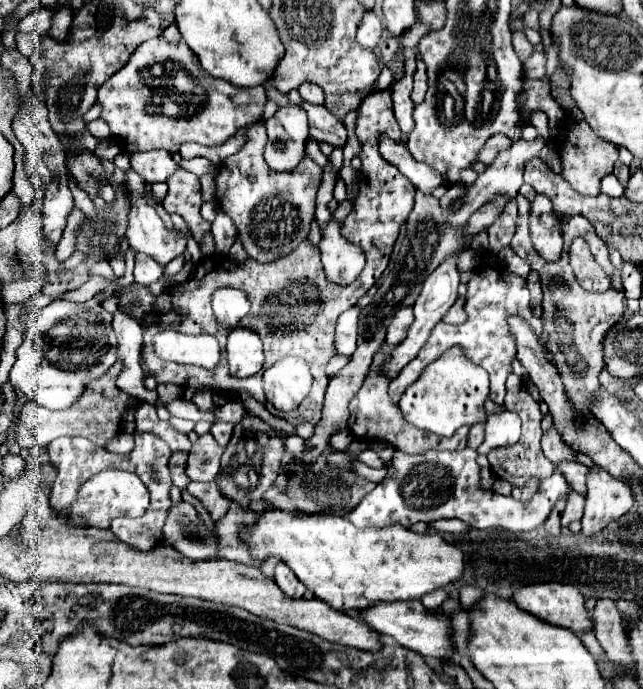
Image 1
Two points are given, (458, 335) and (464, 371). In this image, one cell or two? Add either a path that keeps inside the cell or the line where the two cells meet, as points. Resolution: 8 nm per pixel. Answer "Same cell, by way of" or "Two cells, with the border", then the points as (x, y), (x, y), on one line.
Two cells, with the border (412, 385), (432, 362), (441, 358), (449, 349), (458, 347), (463, 350), (463, 355), (471, 363), (482, 367), (489, 374), (490, 397)

